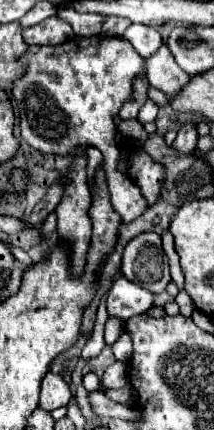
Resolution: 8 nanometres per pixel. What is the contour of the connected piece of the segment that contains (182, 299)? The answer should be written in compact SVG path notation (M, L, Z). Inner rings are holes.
M184 290L178 292L178 296L176 296L176 304L180 306L180 314L184 314L184 316L190 316L190 314L194 312L194 304L192 304L192 300L186 296Z

